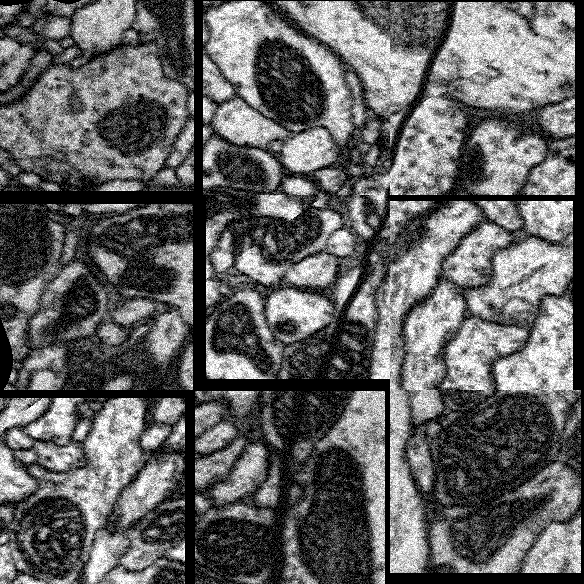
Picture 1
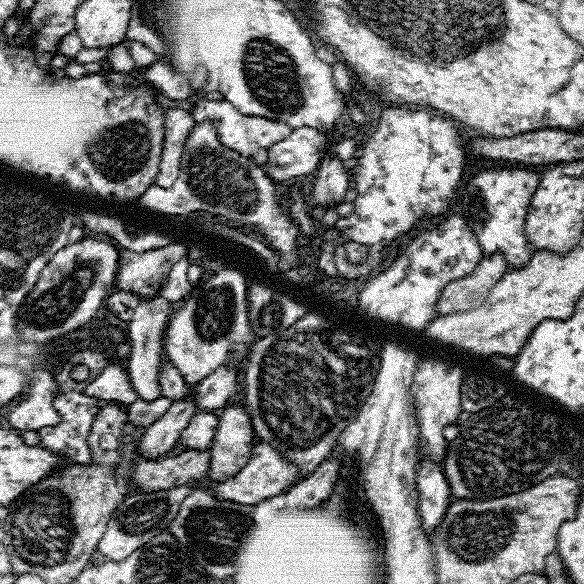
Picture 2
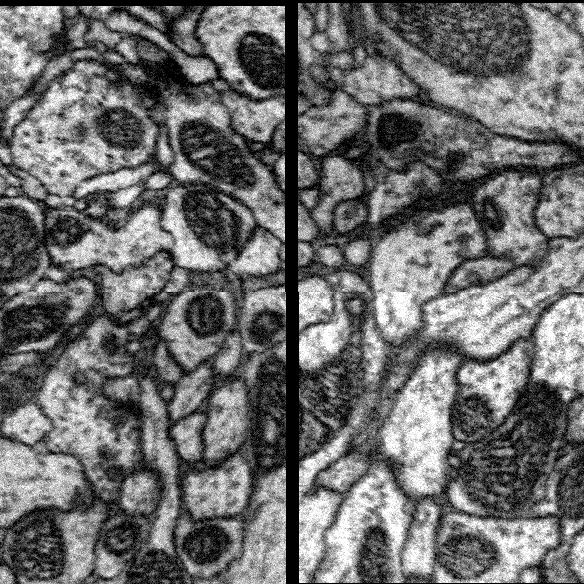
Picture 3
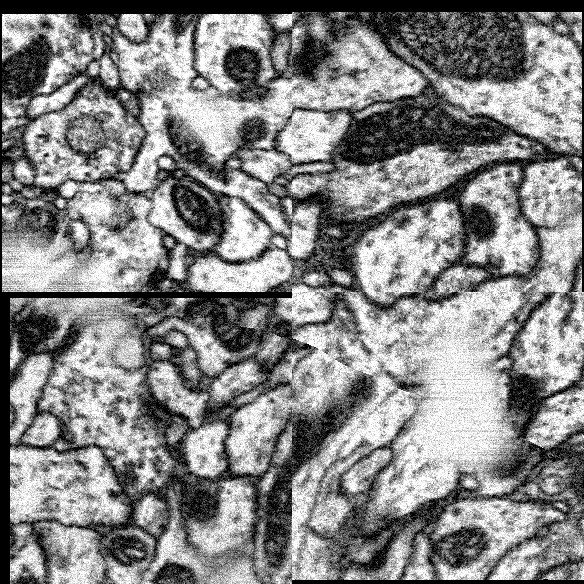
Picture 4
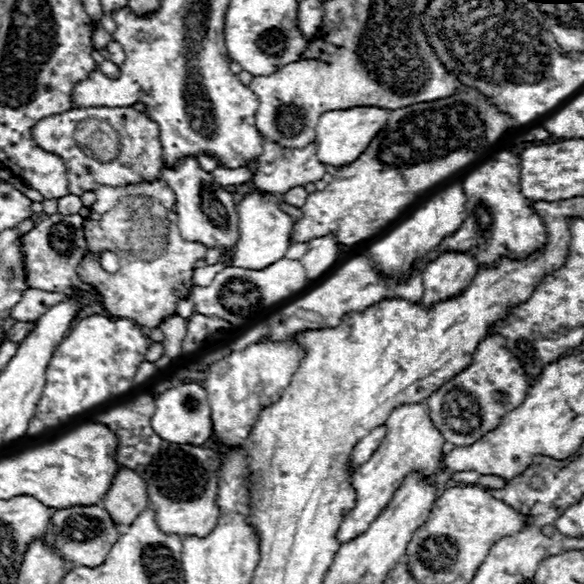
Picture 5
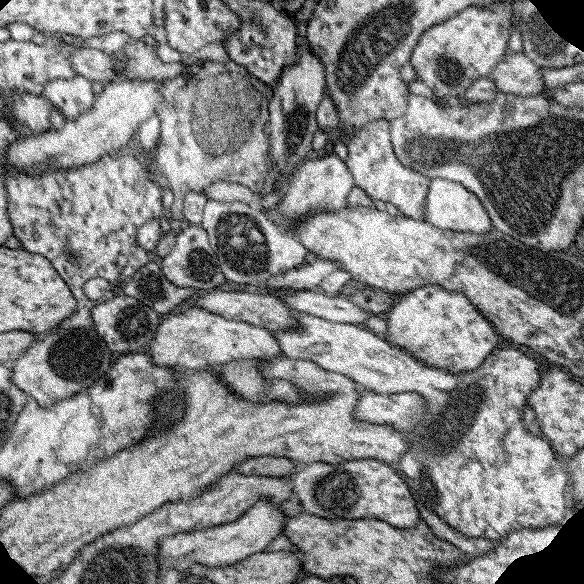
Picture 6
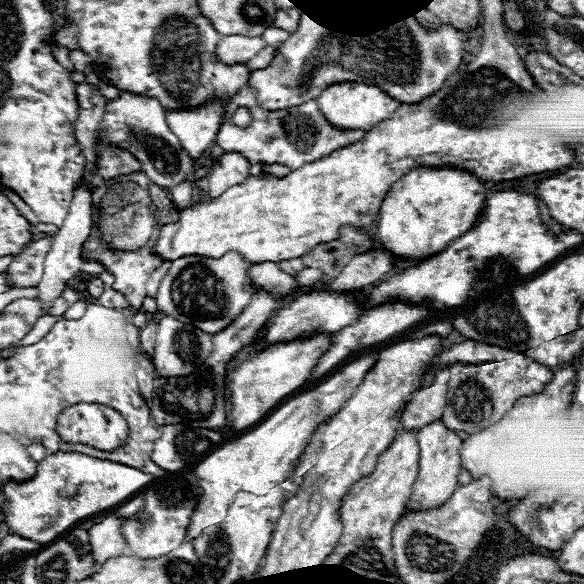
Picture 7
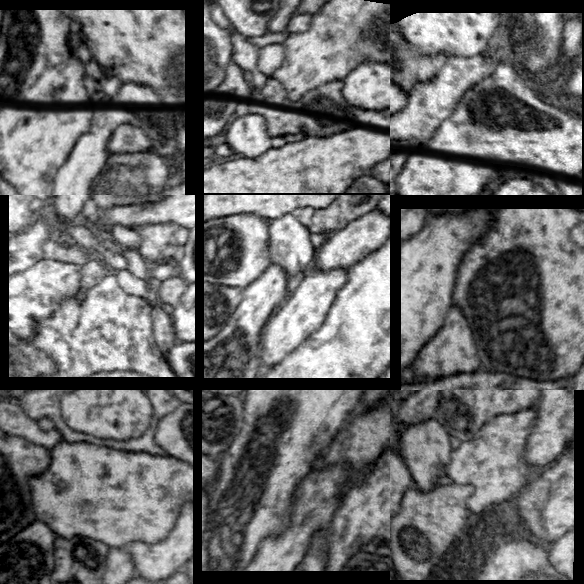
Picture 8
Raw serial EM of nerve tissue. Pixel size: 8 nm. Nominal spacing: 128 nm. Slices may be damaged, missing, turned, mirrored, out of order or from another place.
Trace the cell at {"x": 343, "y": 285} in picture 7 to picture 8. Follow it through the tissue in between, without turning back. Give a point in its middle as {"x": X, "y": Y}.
{"x": 409, "y": 218}

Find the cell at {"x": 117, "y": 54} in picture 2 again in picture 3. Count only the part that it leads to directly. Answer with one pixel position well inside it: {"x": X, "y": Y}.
{"x": 128, "y": 48}

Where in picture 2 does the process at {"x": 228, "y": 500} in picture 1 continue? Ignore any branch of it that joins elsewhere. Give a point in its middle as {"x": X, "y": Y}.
{"x": 232, "y": 447}

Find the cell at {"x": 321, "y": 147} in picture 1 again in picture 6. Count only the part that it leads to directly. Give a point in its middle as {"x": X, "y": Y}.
{"x": 450, "y": 206}

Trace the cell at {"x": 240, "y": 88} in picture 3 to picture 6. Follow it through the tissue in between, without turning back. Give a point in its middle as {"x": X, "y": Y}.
{"x": 474, "y": 42}

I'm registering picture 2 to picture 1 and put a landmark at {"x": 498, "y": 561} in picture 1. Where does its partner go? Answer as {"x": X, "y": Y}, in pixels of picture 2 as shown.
{"x": 505, "y": 568}

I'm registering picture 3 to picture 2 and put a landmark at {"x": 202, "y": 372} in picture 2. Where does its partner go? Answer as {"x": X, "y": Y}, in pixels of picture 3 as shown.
{"x": 197, "y": 371}

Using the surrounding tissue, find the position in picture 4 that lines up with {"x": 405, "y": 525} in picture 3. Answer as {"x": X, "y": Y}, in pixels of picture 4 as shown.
{"x": 405, "y": 528}

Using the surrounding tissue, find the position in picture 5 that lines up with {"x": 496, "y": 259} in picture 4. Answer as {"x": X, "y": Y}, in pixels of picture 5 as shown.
{"x": 496, "y": 234}

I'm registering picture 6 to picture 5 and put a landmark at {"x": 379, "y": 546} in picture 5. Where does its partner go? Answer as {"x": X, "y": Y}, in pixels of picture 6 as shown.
{"x": 170, "y": 556}

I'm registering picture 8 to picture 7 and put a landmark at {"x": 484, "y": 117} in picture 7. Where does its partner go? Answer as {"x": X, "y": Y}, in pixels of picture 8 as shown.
{"x": 486, "y": 130}

